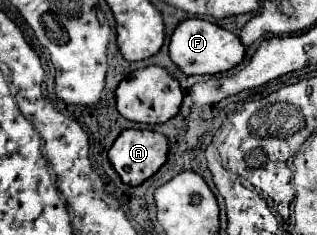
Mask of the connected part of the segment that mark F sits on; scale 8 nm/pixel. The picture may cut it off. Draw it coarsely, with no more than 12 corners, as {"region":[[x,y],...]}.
{"region":[[202,19],[176,27],[170,59],[186,75],[244,59],[234,33]]}

